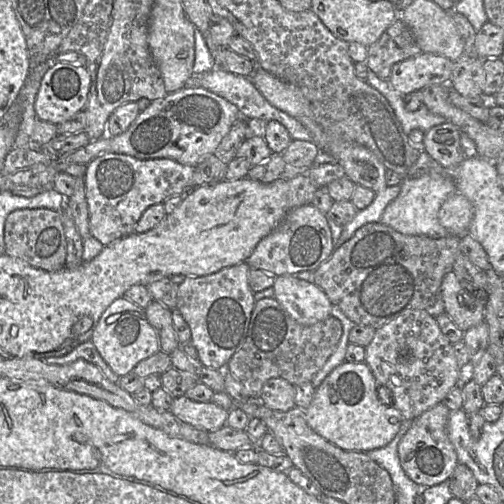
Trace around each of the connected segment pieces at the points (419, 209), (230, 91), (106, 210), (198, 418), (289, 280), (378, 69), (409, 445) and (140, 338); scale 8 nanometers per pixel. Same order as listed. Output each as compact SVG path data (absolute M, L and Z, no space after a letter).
M429 171L419 178L402 179L400 186L400 193L387 205L380 222L406 235L423 235L431 238L448 236L448 231L441 226L437 216L442 203L457 191L454 180L449 175Z
M214 68L209 72L193 73L187 80L186 86L202 87L223 97L234 104L238 108L241 117L248 121L265 123L275 120L286 127L292 140L312 141L312 136L308 130L297 119L271 105L254 86L249 77L236 75L222 68Z
M108 153L91 160L84 175L90 235L106 246L133 233L148 207L192 190L193 173L194 166L169 158L138 159L126 154Z
M186 395L175 397L169 411L184 423L208 432L227 424L229 413L213 401L197 402Z
M294 275L275 277L274 298L302 325L313 325L331 315L333 304L314 283Z
M398 17L376 42L367 47L365 63L380 79L387 80L394 64L421 52L412 32Z
M443 403L428 409L412 421L398 444L400 464L404 472L422 488L447 481L458 464L455 448L447 433L449 412Z
M124 296L114 300L103 312L91 341L103 360L119 377L130 373L139 362L160 351L157 333L149 324L145 310Z

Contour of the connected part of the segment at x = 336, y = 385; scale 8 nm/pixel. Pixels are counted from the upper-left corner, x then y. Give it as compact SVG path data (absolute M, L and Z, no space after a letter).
M344 361L316 388L311 404L304 410L308 425L344 450L369 452L386 446L399 432L403 417L393 405L380 402L376 386L376 379L365 361Z

